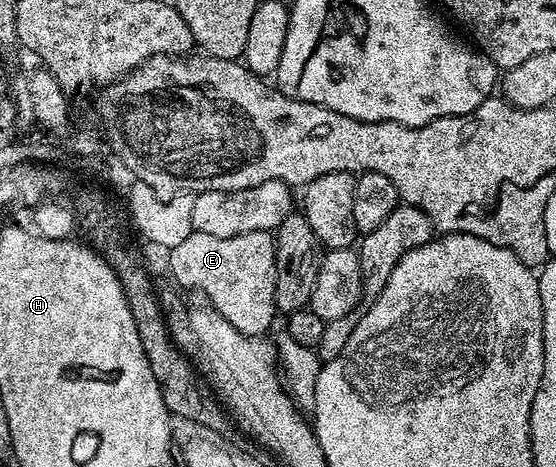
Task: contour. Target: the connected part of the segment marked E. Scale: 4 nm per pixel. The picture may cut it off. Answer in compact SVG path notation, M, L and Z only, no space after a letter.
M255 230L251 234L235 234L235 238L215 238L215 234L192 231L183 242L168 249L169 272L181 288L194 288L206 296L208 303L235 330L248 336L265 336L278 315L275 302L275 278L277 277L277 242L273 232Z

